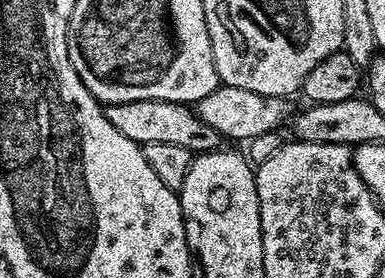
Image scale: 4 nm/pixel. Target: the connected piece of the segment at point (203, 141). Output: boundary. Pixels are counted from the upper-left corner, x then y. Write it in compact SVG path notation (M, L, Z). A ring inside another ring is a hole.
M140 100L139 102L123 102L110 104L104 109L107 122L119 130L131 142L142 146L151 142L171 142L174 146L183 146L190 154L212 152L218 147L217 132L197 116L190 105L163 102L162 100Z

